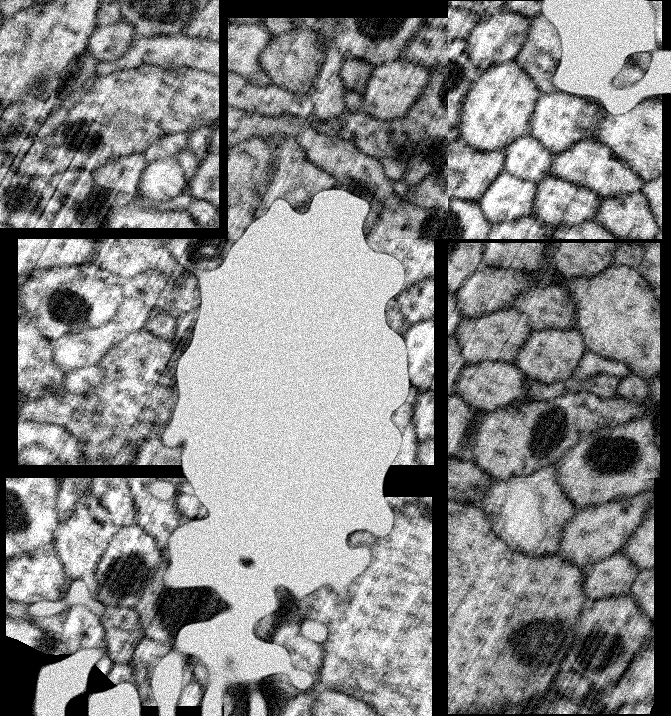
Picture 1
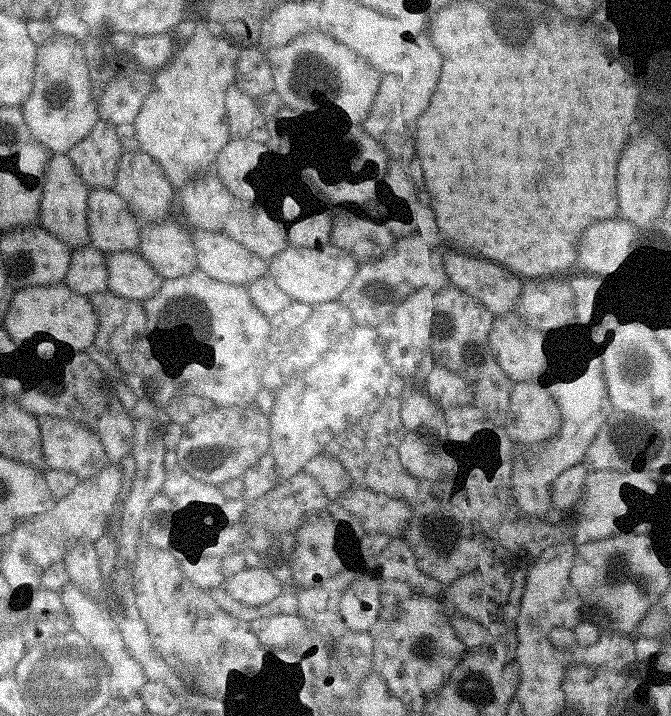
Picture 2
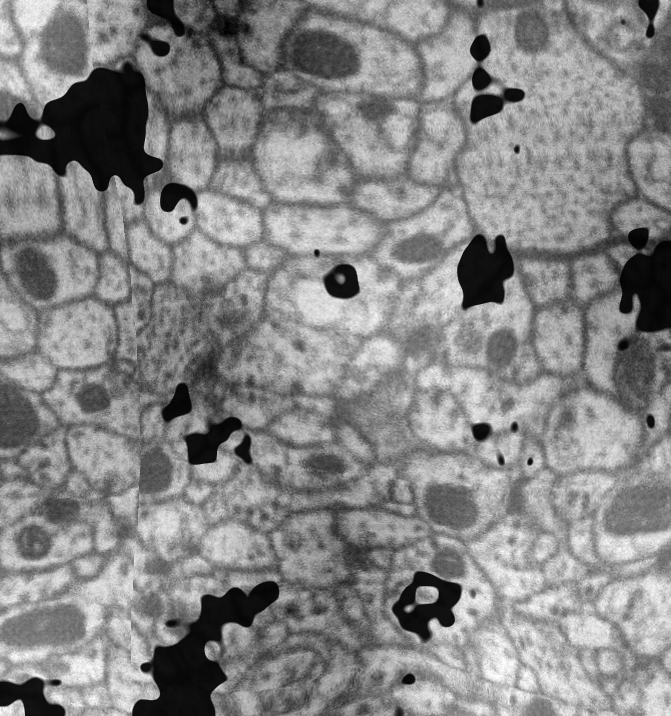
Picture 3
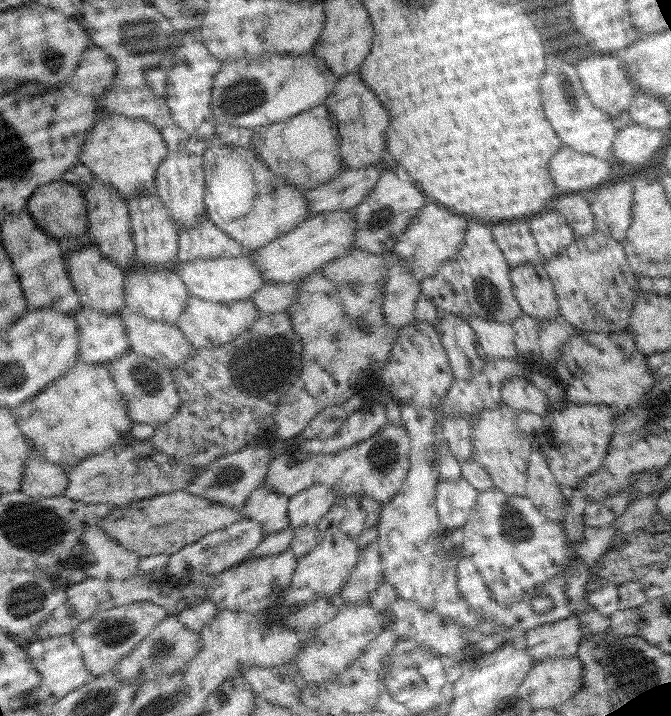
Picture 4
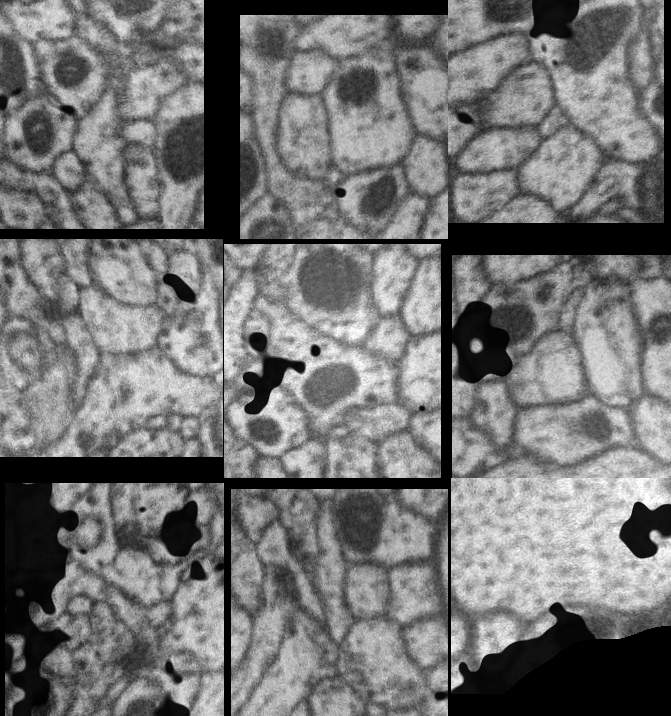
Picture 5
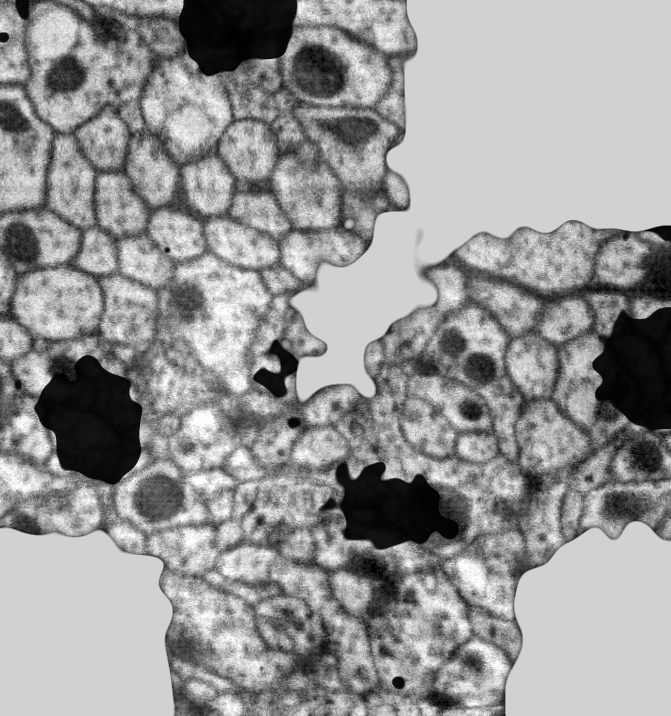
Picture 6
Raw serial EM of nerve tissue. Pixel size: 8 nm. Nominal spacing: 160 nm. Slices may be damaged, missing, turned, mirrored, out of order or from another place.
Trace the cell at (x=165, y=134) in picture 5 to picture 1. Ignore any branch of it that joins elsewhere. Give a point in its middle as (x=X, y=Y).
(x=391, y=90)

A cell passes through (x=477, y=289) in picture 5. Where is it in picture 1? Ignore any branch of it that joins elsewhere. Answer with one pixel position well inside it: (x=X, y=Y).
(x=499, y=336)

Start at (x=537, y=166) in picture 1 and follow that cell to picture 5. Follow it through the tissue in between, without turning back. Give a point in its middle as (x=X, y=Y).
(x=426, y=164)

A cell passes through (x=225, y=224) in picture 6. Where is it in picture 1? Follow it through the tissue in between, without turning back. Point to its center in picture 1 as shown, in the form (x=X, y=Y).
(x=493, y=288)

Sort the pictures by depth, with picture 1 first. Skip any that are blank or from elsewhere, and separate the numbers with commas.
1, 2, 6, 3, 4, 5

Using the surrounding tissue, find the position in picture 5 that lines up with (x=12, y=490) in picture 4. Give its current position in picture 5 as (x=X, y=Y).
(x=309, y=30)

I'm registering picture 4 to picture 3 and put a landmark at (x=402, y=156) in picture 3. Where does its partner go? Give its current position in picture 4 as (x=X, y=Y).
(x=322, y=161)

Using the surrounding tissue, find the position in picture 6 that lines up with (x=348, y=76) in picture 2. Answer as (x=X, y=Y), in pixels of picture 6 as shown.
(x=345, y=59)

